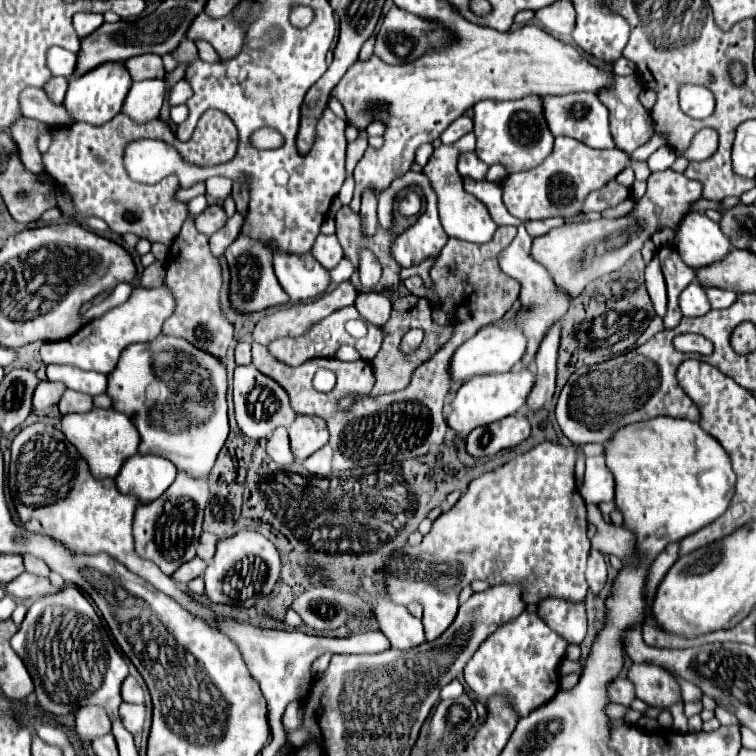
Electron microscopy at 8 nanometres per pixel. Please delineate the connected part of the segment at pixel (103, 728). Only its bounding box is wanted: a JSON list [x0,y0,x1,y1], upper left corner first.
[74,705,110,743]

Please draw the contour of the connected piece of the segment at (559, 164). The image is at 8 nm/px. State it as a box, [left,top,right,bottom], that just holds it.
[502,137,630,221]

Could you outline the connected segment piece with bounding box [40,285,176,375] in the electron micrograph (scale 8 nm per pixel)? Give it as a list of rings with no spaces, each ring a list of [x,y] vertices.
[[[160,285],[156,289],[144,289],[144,287],[134,287],[130,299],[114,309],[110,309],[106,315],[100,319],[94,319],[80,327],[72,337],[64,341],[48,341],[40,347],[40,357],[42,361],[48,363],[68,363],[76,365],[80,369],[94,369],[104,375],[108,375],[122,353],[130,343],[138,341],[152,341],[160,335],[162,323],[174,313],[176,301],[172,291],[166,285]]]

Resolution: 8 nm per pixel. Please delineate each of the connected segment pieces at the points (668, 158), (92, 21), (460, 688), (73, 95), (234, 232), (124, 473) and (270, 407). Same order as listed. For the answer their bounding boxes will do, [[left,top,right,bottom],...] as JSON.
[[647,146,677,172],[74,13,104,37],[442,679,464,699],[64,61,132,125],[210,211,244,257],[116,453,176,503],[234,365,296,439]]

